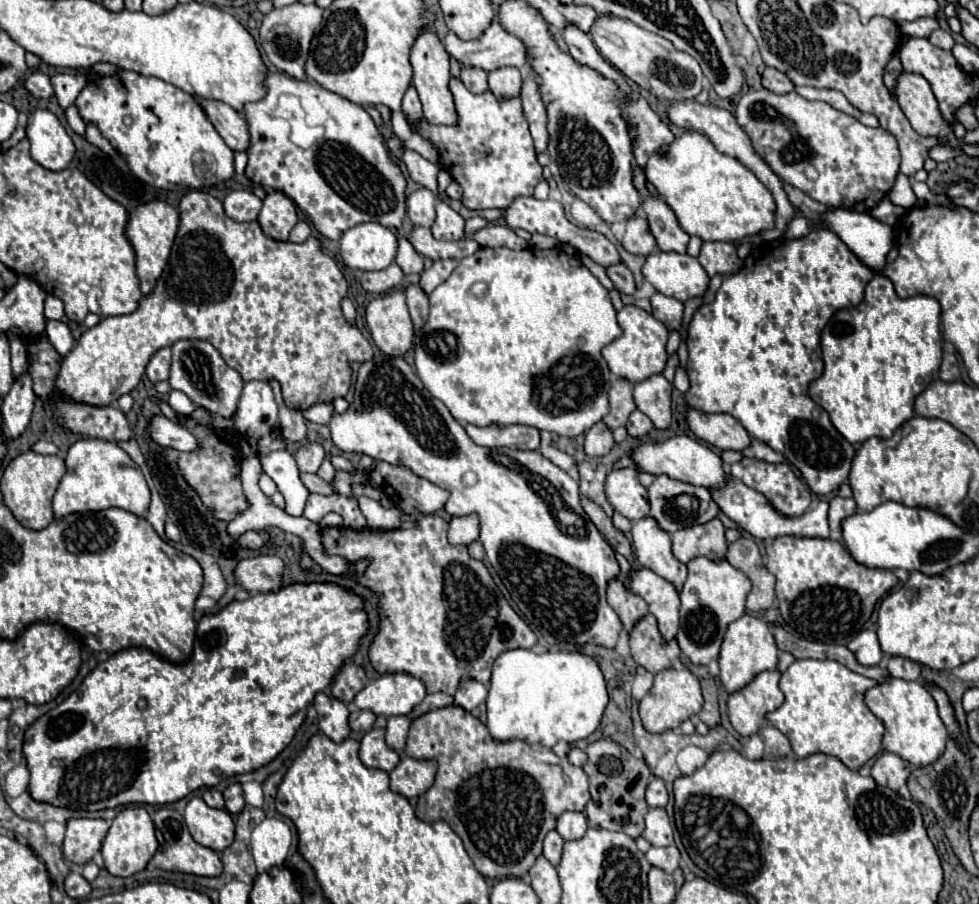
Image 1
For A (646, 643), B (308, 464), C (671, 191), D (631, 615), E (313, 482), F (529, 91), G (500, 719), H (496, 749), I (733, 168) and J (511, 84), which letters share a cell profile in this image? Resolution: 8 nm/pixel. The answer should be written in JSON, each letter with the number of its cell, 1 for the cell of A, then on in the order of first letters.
{"A":1,"B":2,"C":3,"D":4,"E":5,"F":6,"G":7,"H":8,"I":3,"J":9}

